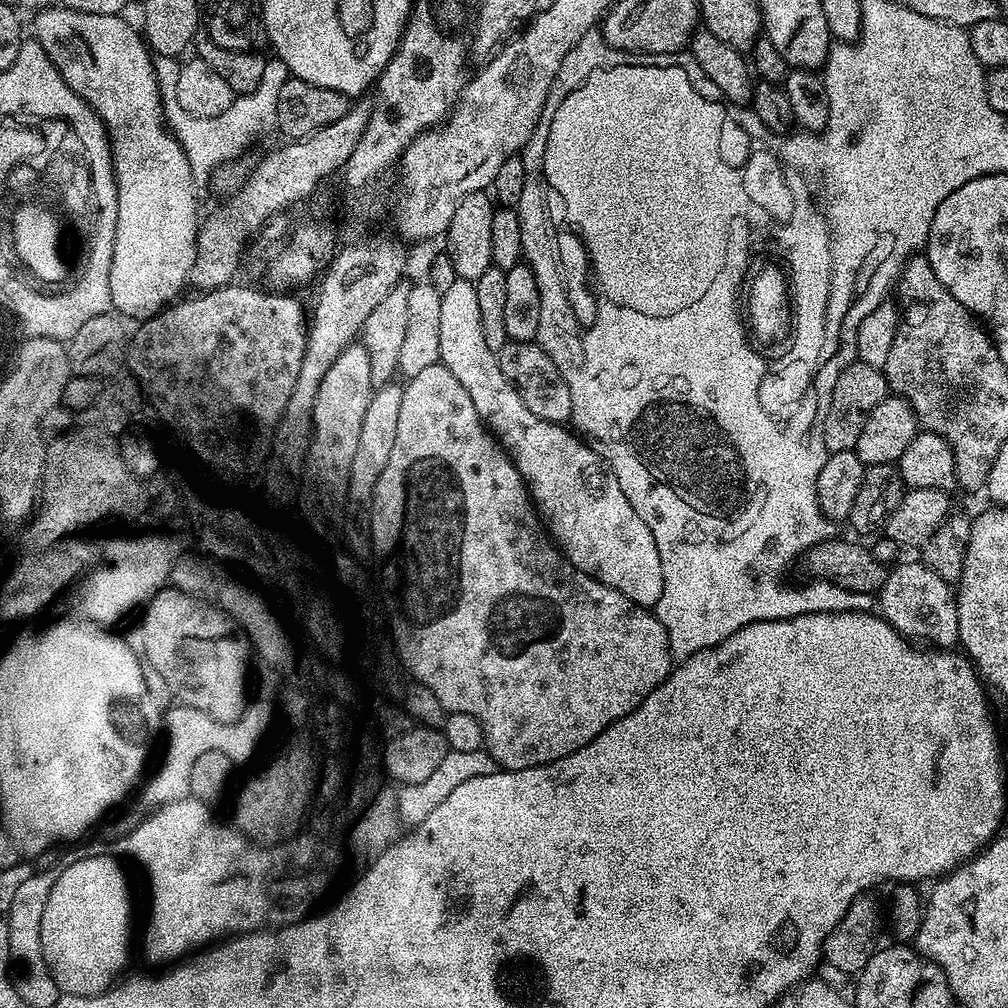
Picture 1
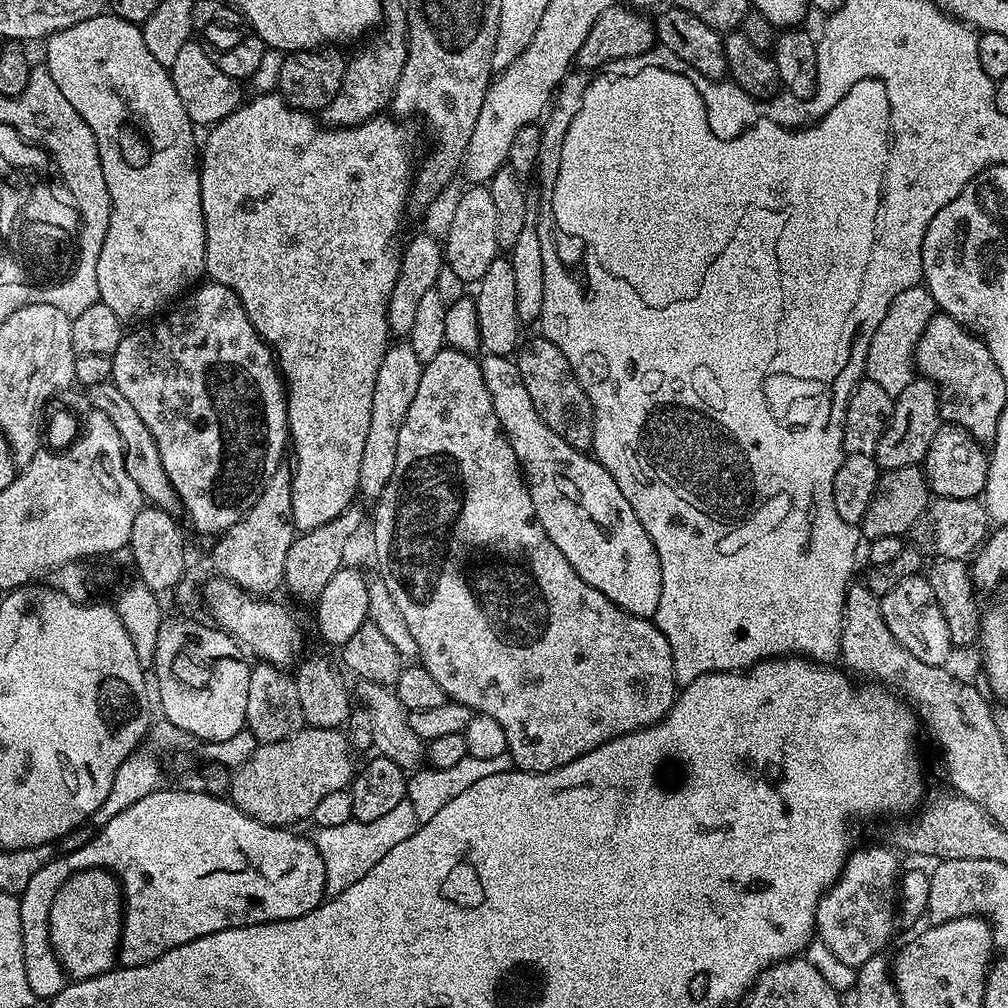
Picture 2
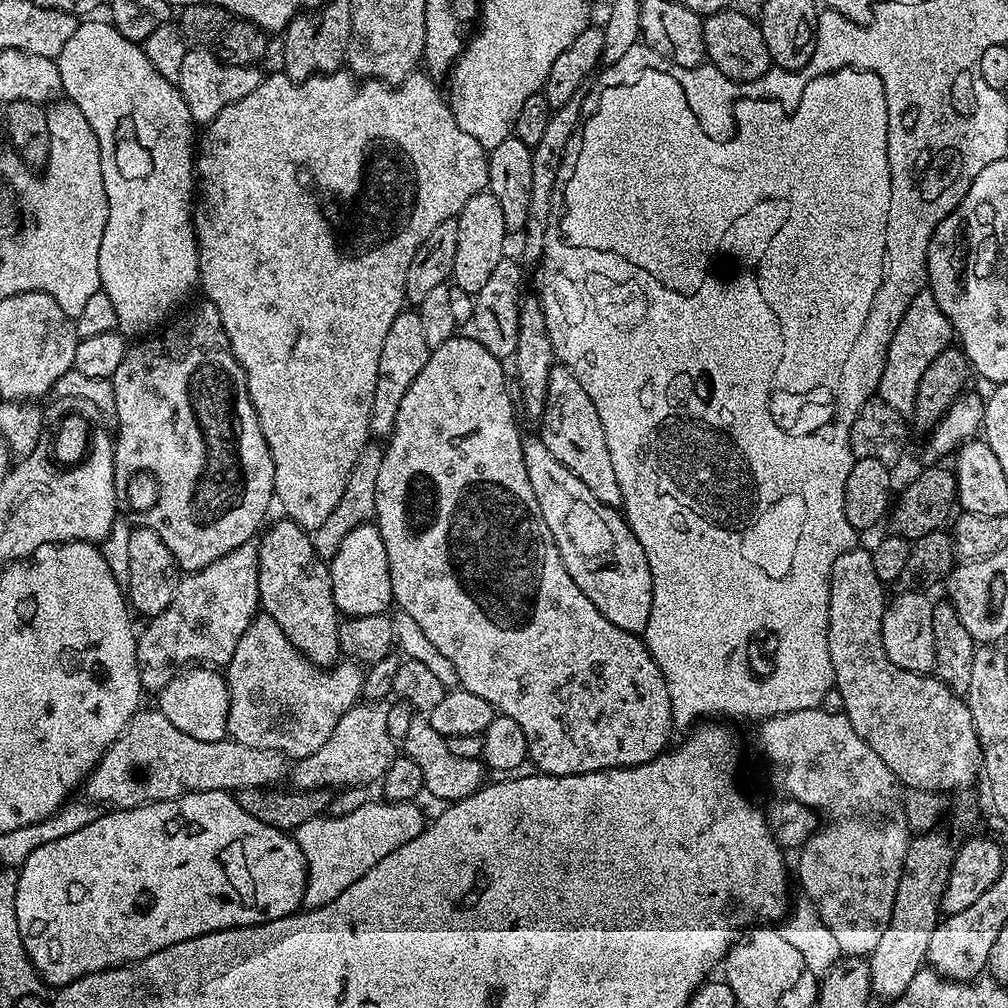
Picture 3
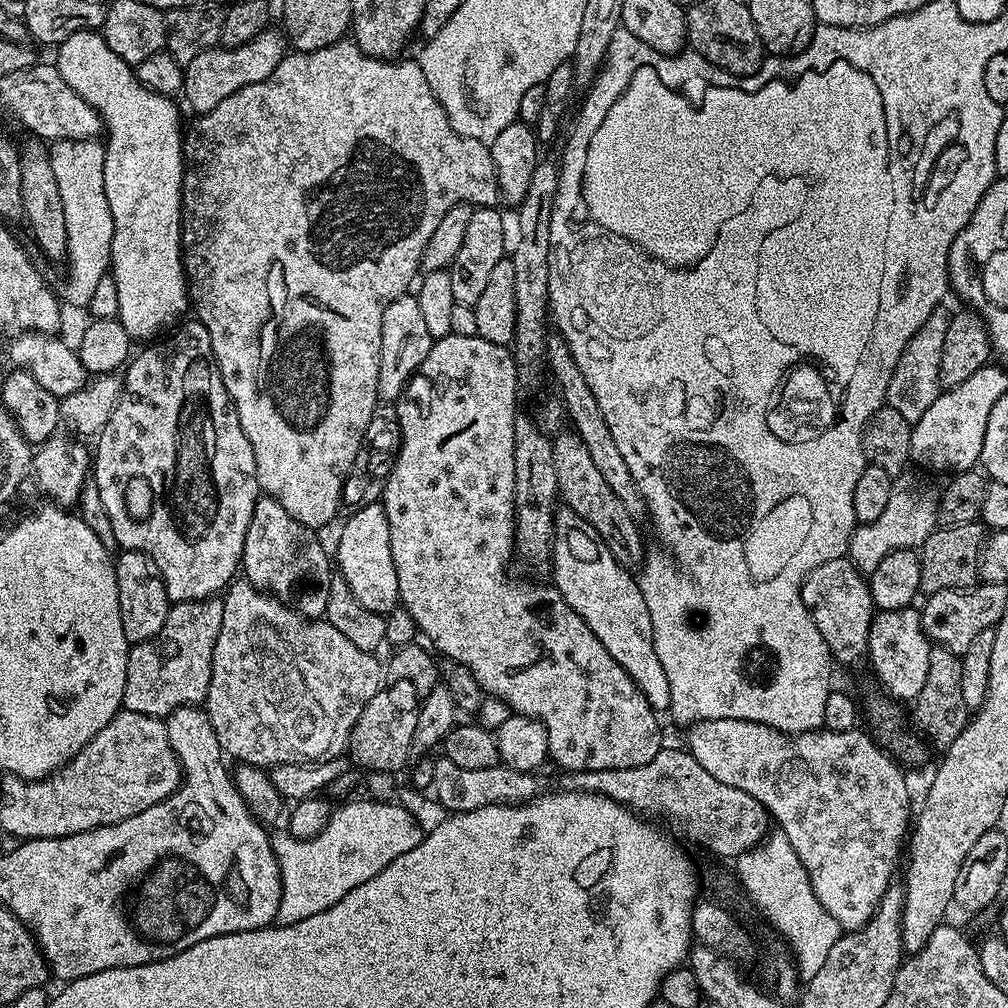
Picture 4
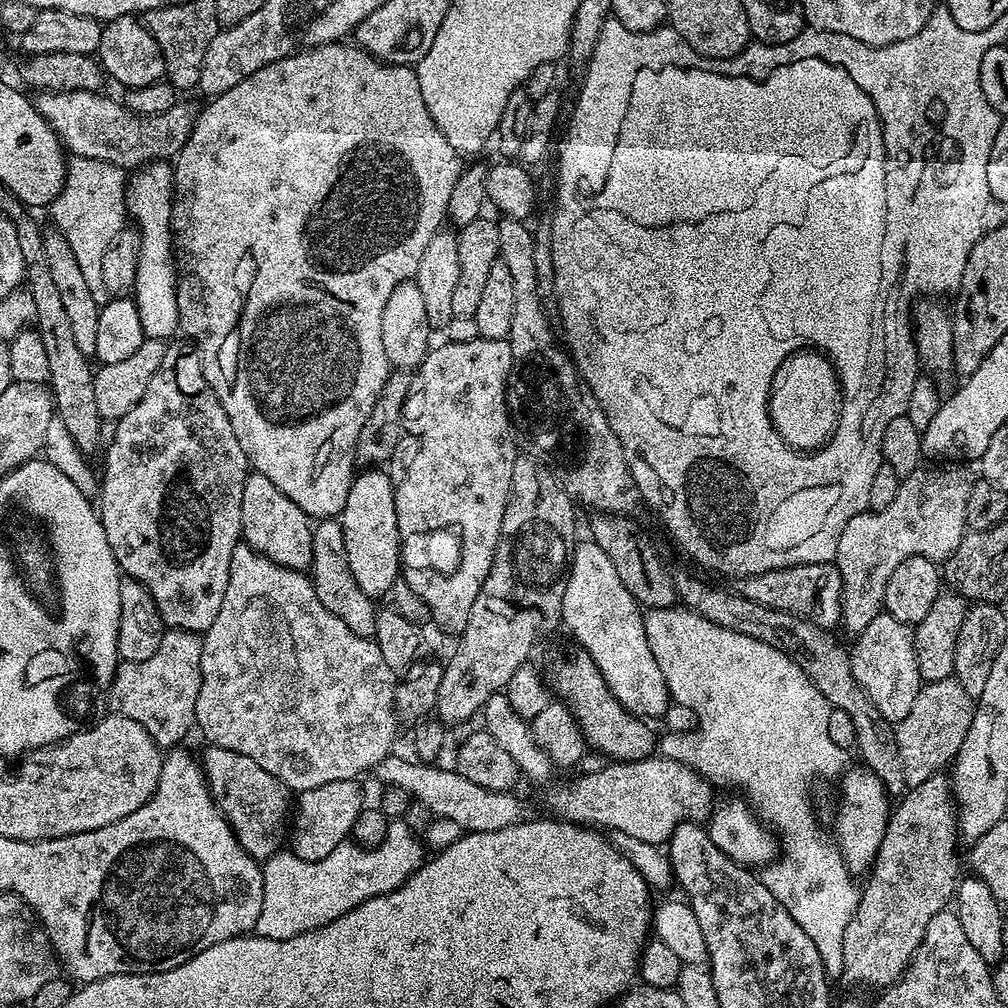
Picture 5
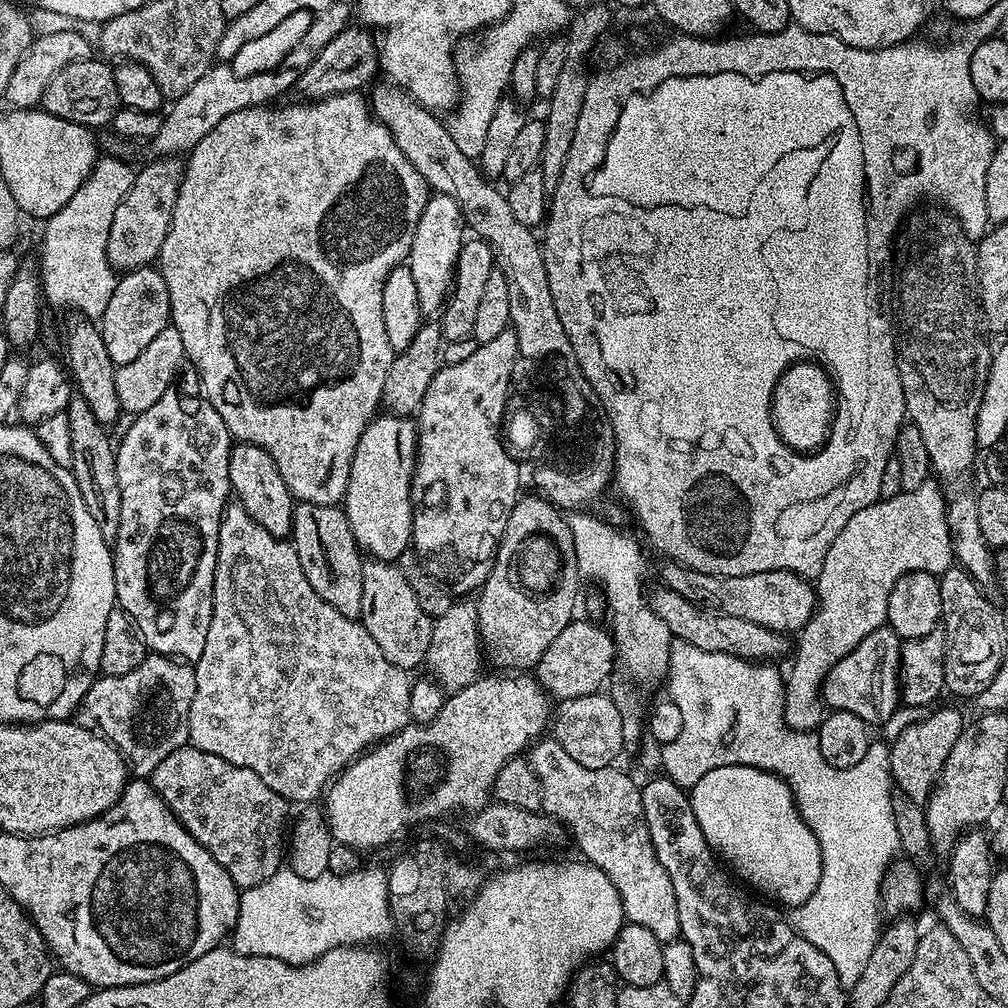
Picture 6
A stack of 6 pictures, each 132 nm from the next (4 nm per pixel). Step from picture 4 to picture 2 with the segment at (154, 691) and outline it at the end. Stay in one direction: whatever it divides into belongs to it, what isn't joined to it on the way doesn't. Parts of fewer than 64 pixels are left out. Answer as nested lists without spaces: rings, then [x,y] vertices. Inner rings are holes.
[[[276,467],[270,474],[258,502],[246,510],[246,514],[234,526],[230,526],[219,537],[220,540],[209,554],[208,560],[217,577],[236,583],[251,594],[272,594],[284,583],[286,550],[290,550],[298,533],[294,522],[294,500],[292,498],[292,468]]]

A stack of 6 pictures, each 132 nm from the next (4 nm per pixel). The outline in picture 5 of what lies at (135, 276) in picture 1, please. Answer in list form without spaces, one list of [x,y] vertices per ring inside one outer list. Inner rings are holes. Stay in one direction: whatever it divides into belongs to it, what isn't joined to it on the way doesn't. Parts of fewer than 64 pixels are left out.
[[[168,162],[145,164],[127,177],[124,189],[124,207],[131,223],[132,220],[136,223],[134,231],[140,236],[134,289],[138,319],[147,339],[165,342],[171,341],[180,327],[172,246],[172,170],[173,165]]]

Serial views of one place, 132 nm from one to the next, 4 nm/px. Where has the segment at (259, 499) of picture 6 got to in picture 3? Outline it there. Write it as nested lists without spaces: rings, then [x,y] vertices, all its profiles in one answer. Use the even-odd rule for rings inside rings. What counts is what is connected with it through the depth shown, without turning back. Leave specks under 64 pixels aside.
[[[280,518],[277,524],[270,524],[263,529],[258,540],[261,609],[265,615],[274,618],[287,640],[312,664],[331,667],[339,659],[341,651],[338,642],[340,613],[334,602],[329,565],[314,550],[311,535],[293,520]]]

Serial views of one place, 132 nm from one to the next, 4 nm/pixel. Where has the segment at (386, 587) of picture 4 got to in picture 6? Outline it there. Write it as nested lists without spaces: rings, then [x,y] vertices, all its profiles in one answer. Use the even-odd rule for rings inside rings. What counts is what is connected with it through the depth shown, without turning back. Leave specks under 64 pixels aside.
[[[380,414],[368,423],[354,450],[350,482],[342,507],[348,516],[356,545],[361,553],[367,554],[373,560],[399,561],[400,555],[409,551],[412,542],[412,463],[416,451],[416,430],[415,423],[409,417]]]

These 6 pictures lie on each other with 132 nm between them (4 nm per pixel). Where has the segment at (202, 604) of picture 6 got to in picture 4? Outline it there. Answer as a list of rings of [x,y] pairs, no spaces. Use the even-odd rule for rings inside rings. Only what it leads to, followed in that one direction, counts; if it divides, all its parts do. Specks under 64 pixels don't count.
[[[195,318],[189,320],[189,324],[181,323],[175,331],[168,334],[173,334],[173,336],[165,335],[163,338],[141,347],[144,349],[140,353],[137,351],[129,359],[122,372],[120,400],[116,403],[116,409],[107,413],[104,426],[98,433],[100,441],[96,444],[96,452],[94,448],[94,459],[90,464],[90,476],[102,498],[102,506],[106,506],[106,514],[110,514],[110,526],[114,529],[117,545],[121,549],[138,551],[151,558],[152,564],[159,572],[160,579],[164,581],[166,594],[172,602],[177,604],[215,597],[217,594],[223,593],[232,583],[241,567],[240,555],[244,553],[246,530],[250,530],[250,518],[254,518],[254,506],[262,495],[260,483],[256,477],[254,450],[250,450],[250,442],[246,438],[246,434],[242,434],[238,414],[234,410],[230,394],[222,382],[222,374],[218,370],[210,346],[210,334],[206,330],[206,326],[202,326],[199,320]]]

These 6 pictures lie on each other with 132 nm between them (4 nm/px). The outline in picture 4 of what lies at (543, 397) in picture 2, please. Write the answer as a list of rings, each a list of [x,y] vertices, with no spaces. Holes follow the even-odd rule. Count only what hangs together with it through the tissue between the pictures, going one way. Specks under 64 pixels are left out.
[[[561,431],[554,440],[556,473],[563,503],[599,534],[602,542],[610,550],[610,554],[614,554],[617,564],[629,570],[639,569],[646,559],[644,540],[640,537],[641,525],[633,522],[629,512],[626,511],[626,506],[622,506],[621,499],[614,494],[614,490],[610,490],[609,483],[602,478],[601,471],[594,466],[594,461],[590,458],[590,450],[580,441],[579,436],[575,431],[567,431]]]

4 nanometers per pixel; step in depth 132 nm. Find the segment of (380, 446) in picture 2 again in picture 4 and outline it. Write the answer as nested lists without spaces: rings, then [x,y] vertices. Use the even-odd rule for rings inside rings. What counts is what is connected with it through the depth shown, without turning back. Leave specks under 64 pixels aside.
[[[415,295],[399,296],[394,302],[390,302],[390,306],[386,306],[382,314],[382,354],[378,366],[378,394],[381,401],[399,401],[408,381],[422,366],[422,362],[426,362],[426,354],[430,354],[433,343]]]

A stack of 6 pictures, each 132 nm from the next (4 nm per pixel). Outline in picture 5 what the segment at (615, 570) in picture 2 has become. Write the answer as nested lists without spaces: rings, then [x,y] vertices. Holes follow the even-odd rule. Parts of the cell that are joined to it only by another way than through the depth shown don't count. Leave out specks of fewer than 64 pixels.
[[[584,538],[572,550],[568,566],[566,594],[562,594],[561,621],[563,627],[572,631],[577,645],[594,658],[606,686],[622,702],[622,706],[633,716],[662,718],[670,703],[666,678],[662,678],[662,666],[650,650],[644,625],[645,613],[636,599],[622,586],[610,558],[602,554],[590,538]]]

